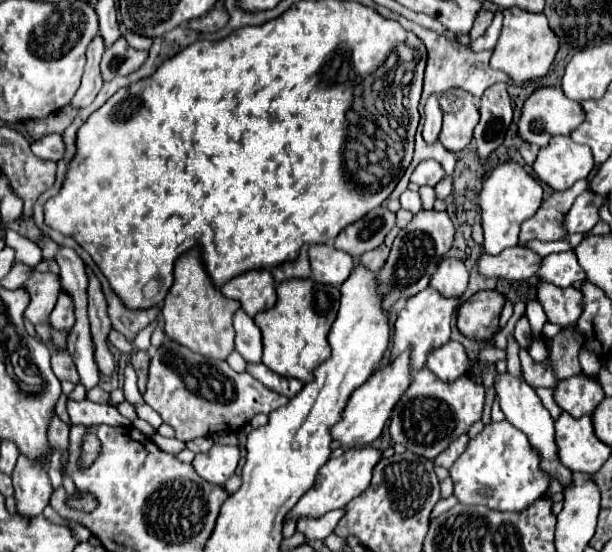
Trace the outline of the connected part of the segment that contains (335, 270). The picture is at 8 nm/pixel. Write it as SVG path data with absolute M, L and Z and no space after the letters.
M332 245L310 247L312 279L328 285L342 285L354 269L354 261L346 251L338 251Z

